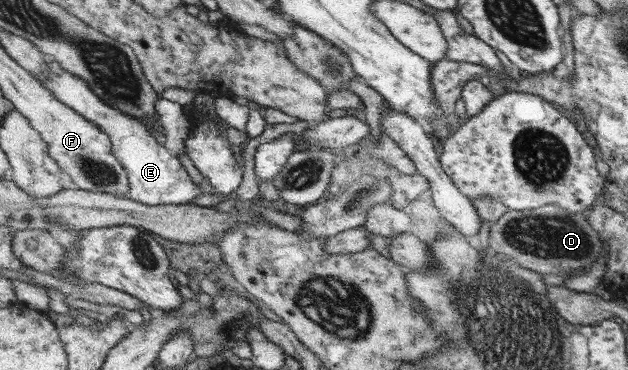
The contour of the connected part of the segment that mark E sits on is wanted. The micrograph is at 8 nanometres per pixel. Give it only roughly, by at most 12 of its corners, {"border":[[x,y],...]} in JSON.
{"border":[[49,59],[42,81],[111,137],[130,199],[187,205],[203,190],[139,119]]}

